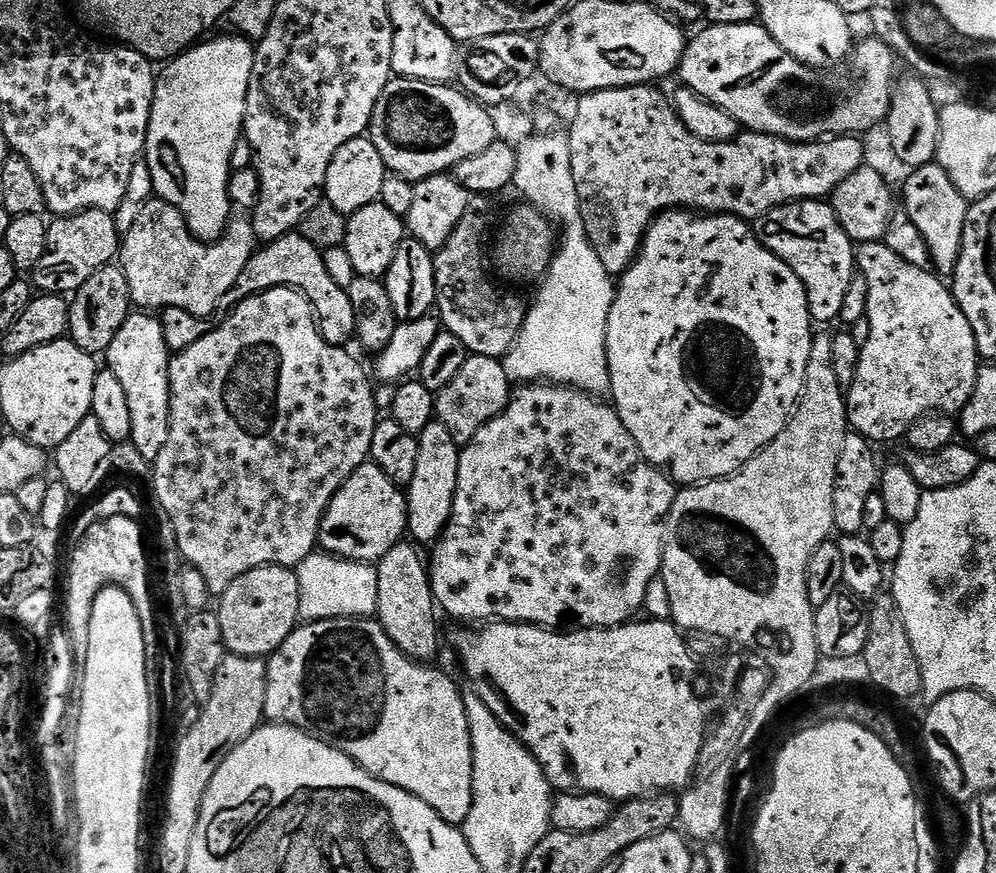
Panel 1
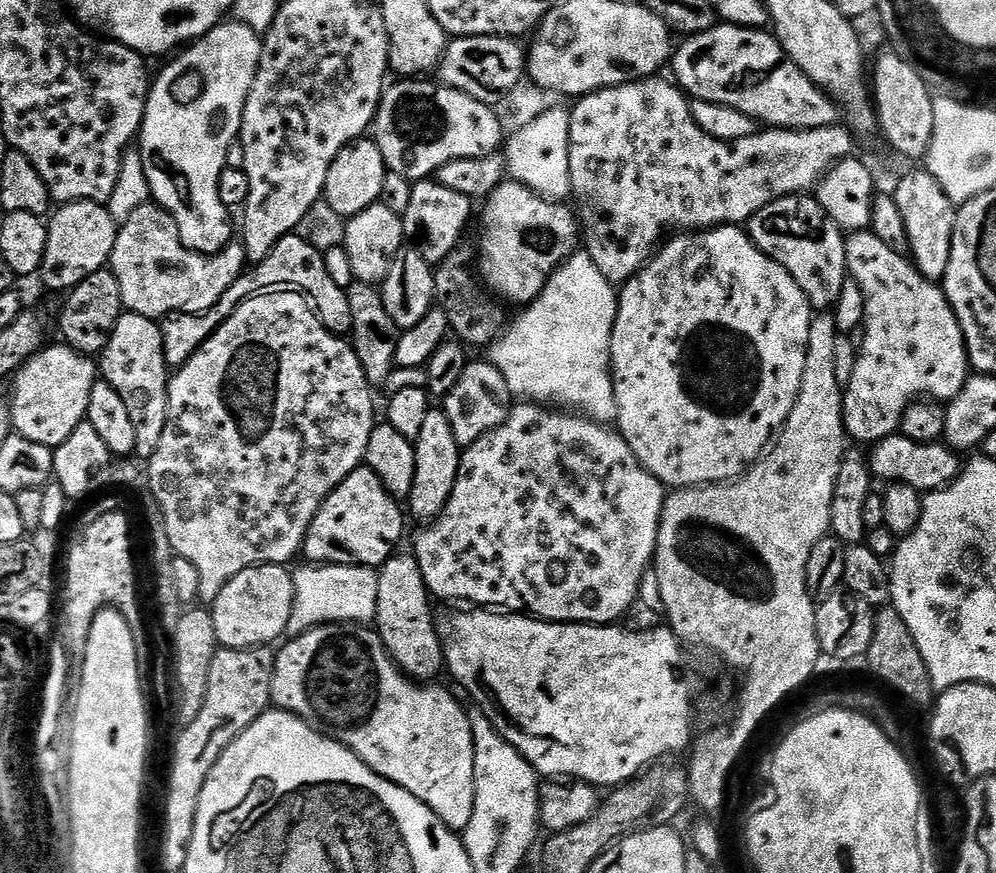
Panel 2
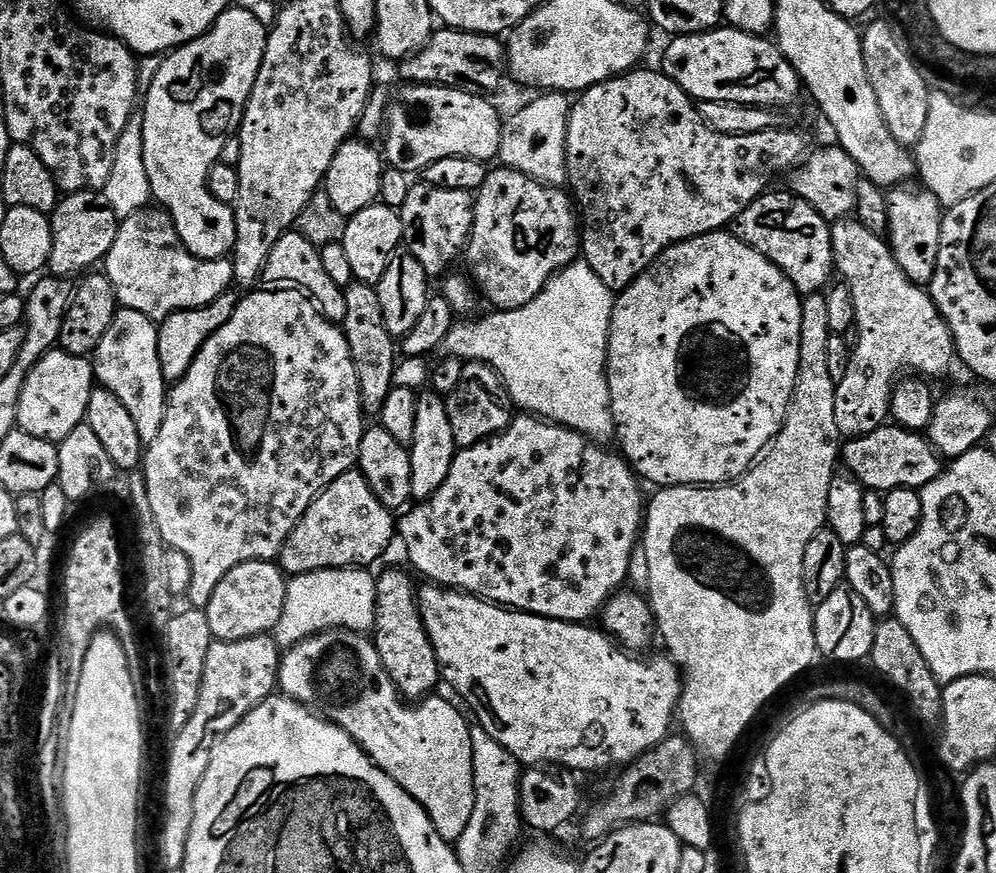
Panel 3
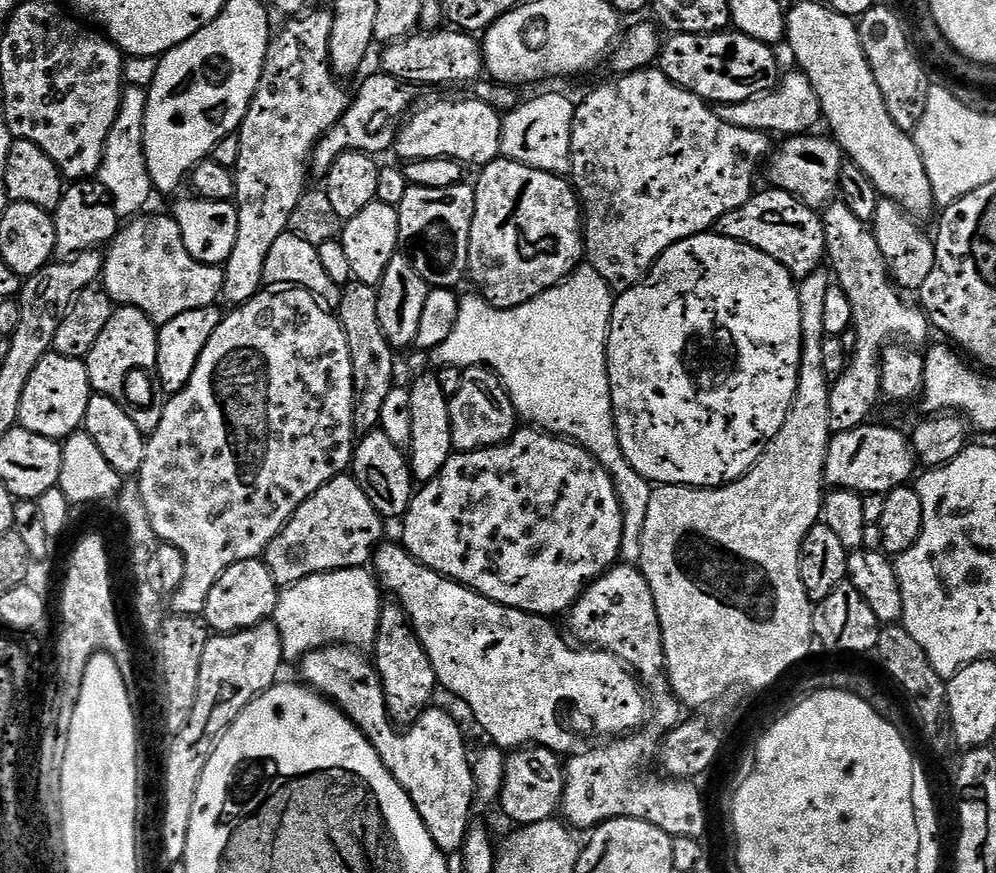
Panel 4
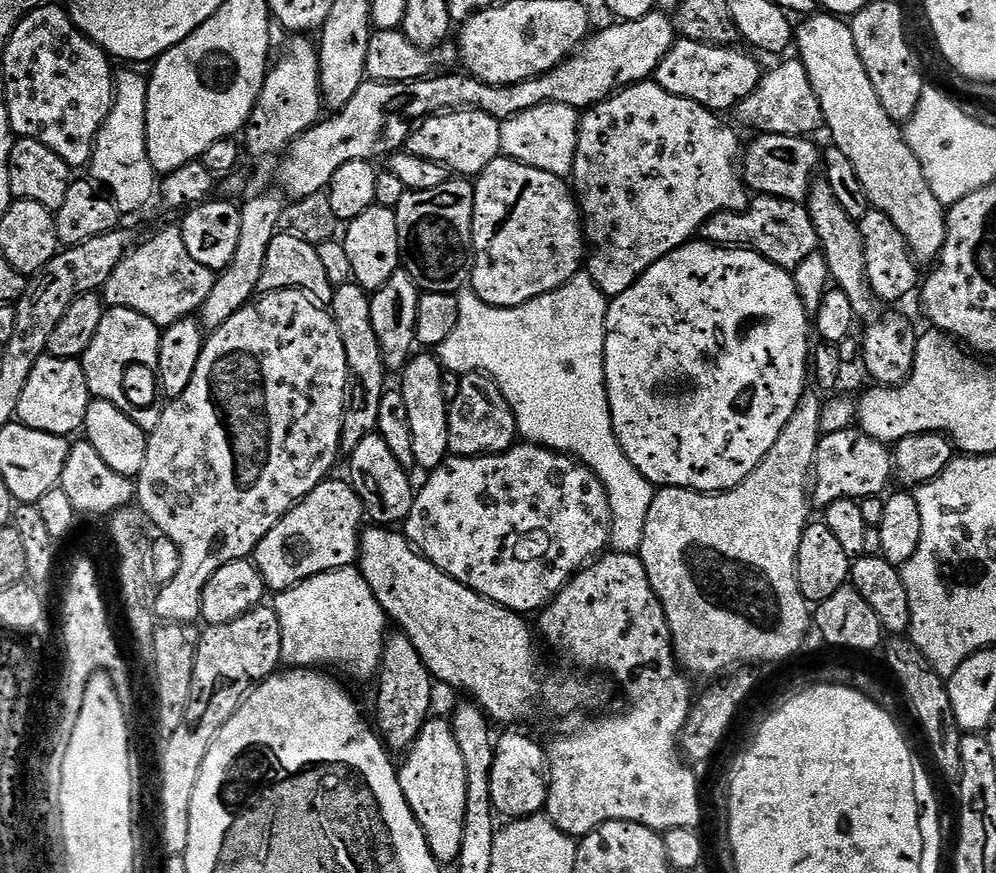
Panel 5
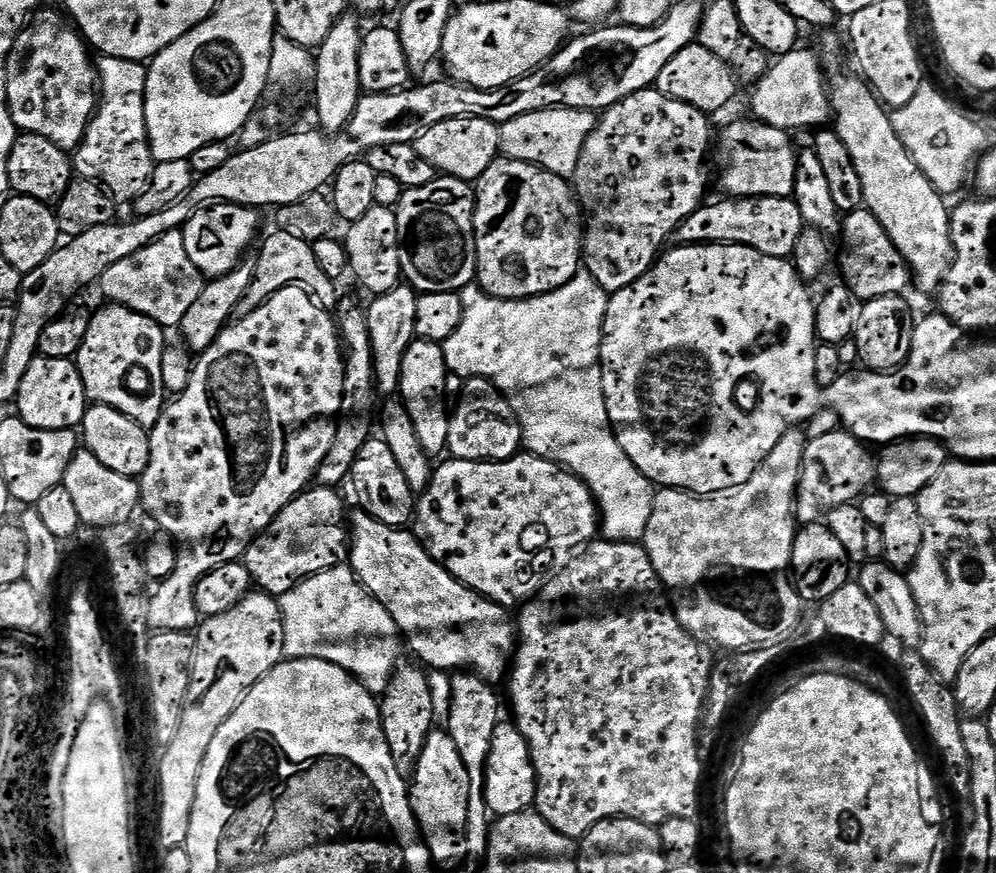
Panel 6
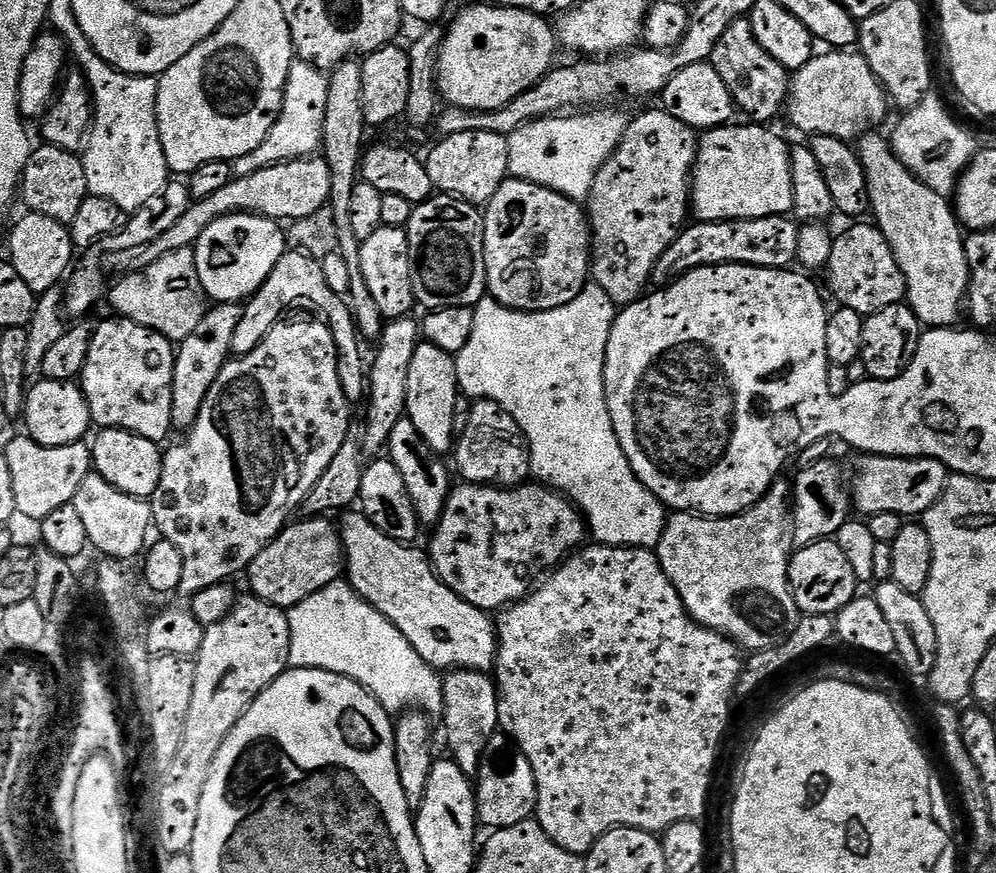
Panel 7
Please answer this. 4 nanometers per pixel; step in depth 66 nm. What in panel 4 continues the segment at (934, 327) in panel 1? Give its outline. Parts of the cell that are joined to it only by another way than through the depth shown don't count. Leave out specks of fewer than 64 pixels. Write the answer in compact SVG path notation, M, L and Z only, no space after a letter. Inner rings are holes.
M843 202L831 203L823 209L822 219L824 222L824 250L831 275L835 283L850 298L850 310L852 311L852 328L856 332L856 352L851 353L850 363L847 372L840 375L840 379L831 385L830 394L830 426L833 433L850 432L855 428L863 428L869 423L872 411L876 403L881 403L882 393L880 391L880 357L885 348L893 343L895 336L905 336L907 343L918 346L930 333L930 325L927 316L919 307L907 308L904 305L905 297L901 295L891 276L888 275L888 268L884 265L882 252L878 250L878 244L874 238L871 227L865 221L854 218L850 210Z

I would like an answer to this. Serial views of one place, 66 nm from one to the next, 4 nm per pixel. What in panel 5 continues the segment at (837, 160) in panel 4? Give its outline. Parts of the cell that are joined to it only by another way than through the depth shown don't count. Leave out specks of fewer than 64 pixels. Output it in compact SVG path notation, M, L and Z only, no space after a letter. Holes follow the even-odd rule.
M760 134L752 145L747 145L742 156L742 175L744 183L760 196L776 196L779 200L795 200L804 202L808 199L808 191L818 172L822 160L822 152L811 144L811 139L803 136L773 136Z

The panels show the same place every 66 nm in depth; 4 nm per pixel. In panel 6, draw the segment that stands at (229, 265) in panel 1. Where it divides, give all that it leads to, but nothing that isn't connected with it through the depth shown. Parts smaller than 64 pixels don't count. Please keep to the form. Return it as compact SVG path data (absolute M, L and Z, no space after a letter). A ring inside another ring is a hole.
M177 230L162 234L162 238L150 242L150 246L138 250L138 254L130 254L130 258L122 258L122 262L114 262L110 270L101 274L98 289L105 301L134 310L161 328L171 330L186 318L186 310L198 302L198 294L202 294L205 283L206 278L194 262L190 262L190 254L186 254L183 231Z

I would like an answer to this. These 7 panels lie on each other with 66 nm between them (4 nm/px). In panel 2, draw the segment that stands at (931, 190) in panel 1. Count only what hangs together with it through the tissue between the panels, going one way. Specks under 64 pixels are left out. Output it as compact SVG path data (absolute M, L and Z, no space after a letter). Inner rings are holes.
M926 170L905 171L898 182L895 198L898 214L902 214L902 222L906 224L908 235L906 248L912 263L926 279L933 282L943 281L946 262L950 262L950 246L954 234L957 205L952 203L946 190L938 186L938 178L934 178L934 174Z

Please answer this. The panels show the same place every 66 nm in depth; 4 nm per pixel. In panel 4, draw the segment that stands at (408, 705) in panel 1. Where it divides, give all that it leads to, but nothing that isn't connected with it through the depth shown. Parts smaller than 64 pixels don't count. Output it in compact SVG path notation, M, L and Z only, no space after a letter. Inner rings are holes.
M329 646L313 650L299 661L298 668L304 675L303 683L320 696L327 698L356 723L358 730L370 743L376 747L386 770L390 770L392 777L399 782L402 790L414 802L426 830L430 830L430 838L445 854L459 853L464 846L464 839L468 837L468 829L472 816L472 804L476 795L476 783L472 777L472 760L468 748L464 745L464 736L456 725L456 720L448 712L443 712L437 706L429 707L427 712L420 715L420 719L407 730L401 730L388 715L388 707L384 704L384 687L376 673L376 665L368 660L361 651L350 646Z

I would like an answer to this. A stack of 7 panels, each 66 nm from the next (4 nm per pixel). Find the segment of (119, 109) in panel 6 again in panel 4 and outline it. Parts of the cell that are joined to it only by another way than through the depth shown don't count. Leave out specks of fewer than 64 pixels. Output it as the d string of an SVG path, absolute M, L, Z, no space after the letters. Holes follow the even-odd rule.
M125 87L124 97L120 100L120 110L118 118L114 122L114 130L110 132L110 138L106 138L104 147L104 158L100 163L98 173L98 183L105 192L108 193L108 199L112 201L113 208L116 209L121 218L136 218L145 211L148 199L154 196L152 179L146 166L146 154L144 153L144 123L146 122L146 102L148 101L147 91L143 87L132 88Z

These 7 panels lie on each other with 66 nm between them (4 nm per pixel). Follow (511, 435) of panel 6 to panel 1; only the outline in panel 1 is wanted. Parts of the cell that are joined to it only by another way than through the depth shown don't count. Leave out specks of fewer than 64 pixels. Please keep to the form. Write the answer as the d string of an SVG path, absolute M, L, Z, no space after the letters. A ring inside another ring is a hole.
M469 355L466 366L458 370L454 382L450 382L446 390L435 393L435 419L442 426L446 426L455 444L461 446L469 444L474 434L478 434L478 430L486 426L486 422L498 418L498 414L508 409L508 402L512 399L513 391L513 385L500 360Z

